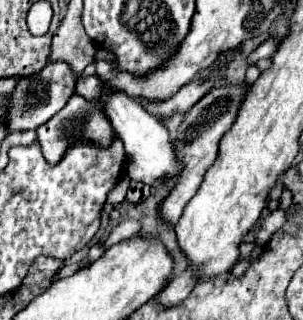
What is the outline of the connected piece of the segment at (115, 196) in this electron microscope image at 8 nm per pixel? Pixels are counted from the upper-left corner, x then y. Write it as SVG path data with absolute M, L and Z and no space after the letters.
M124 172L124 176L122 176L122 180L114 186L114 190L108 194L108 202L110 204L120 204L120 202L124 202L124 198L126 198L126 190L128 190L128 184L130 184L130 178L128 178L128 174Z

